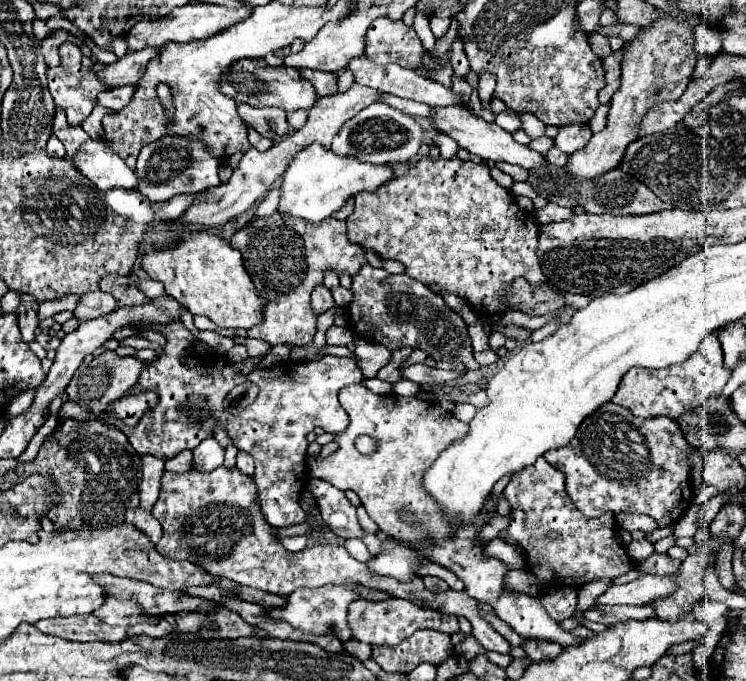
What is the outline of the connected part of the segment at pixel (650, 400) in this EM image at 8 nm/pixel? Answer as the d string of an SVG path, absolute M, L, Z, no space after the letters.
M708 334L700 346L700 350L690 356L682 364L674 364L662 370L650 370L650 368L630 368L612 402L618 406L628 408L632 414L640 418L650 416L668 416L672 420L678 420L680 414L694 410L696 406L706 406L708 398L712 394L720 394L730 378L730 372L722 364L722 346L714 334Z

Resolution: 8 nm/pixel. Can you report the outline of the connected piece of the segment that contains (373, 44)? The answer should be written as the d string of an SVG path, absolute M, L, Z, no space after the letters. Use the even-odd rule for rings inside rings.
M378 18L374 20L374 24L366 34L366 58L370 58L376 64L396 62L404 68L418 68L424 62L424 54L426 54L426 48L420 42L418 34L414 32L412 26L406 26L402 20L392 22L390 18Z

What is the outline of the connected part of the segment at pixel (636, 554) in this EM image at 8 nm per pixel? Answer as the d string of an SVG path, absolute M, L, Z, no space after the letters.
M644 537L641 540L632 541L626 547L626 551L632 560L636 562L642 561L654 552L654 543Z

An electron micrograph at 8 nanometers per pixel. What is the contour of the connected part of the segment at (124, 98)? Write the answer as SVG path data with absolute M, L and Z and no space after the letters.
M128 84L128 86L120 86L120 88L112 88L108 92L100 92L98 94L98 104L112 108L112 110L122 110L124 106L130 104L132 96L134 96L136 86Z

